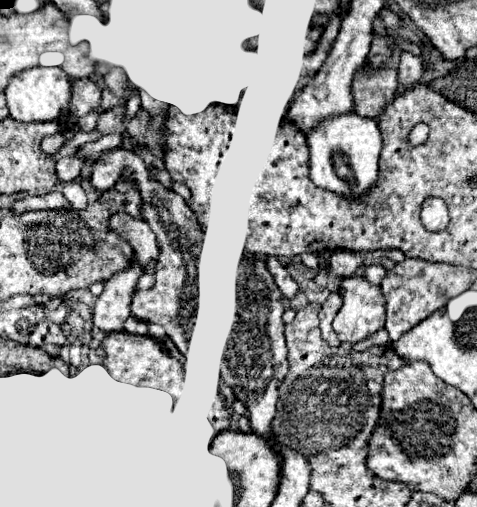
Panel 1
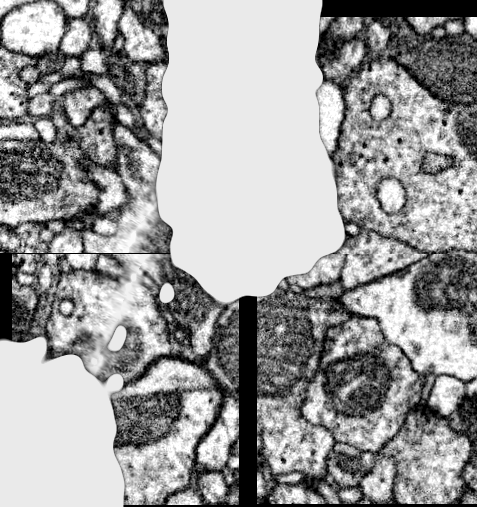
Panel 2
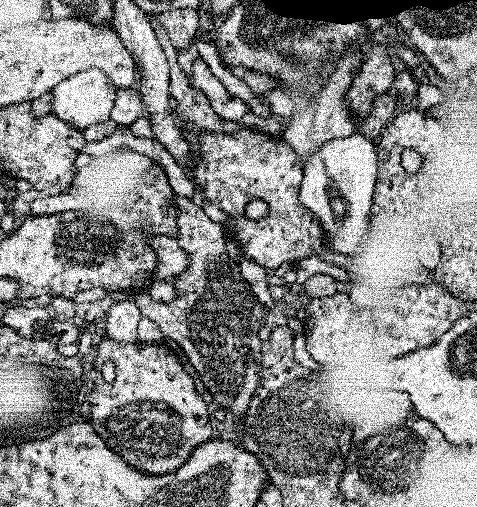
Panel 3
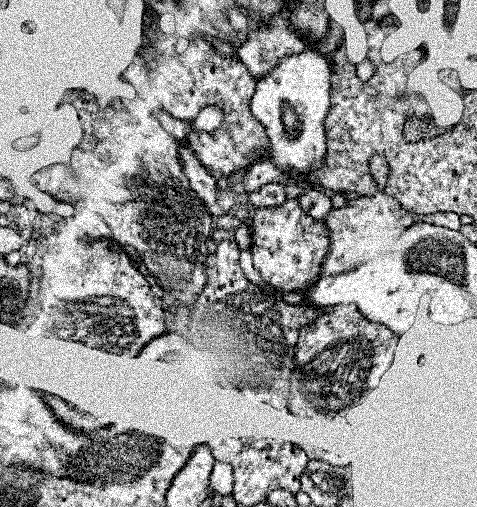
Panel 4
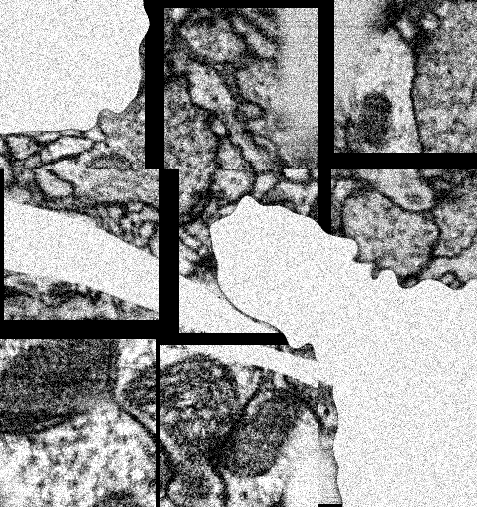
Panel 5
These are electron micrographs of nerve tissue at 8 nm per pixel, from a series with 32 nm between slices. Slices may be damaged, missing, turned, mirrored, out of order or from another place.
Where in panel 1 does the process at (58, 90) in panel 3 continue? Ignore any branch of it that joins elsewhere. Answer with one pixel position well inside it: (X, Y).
(40, 94)

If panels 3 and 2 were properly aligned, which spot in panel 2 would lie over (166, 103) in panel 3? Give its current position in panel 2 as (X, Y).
(117, 38)

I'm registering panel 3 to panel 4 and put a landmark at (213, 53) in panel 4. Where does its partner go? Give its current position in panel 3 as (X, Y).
(260, 143)

